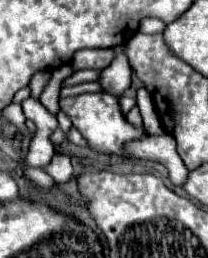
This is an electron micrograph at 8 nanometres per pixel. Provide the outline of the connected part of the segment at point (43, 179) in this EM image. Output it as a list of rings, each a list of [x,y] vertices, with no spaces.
[[[29,168],[24,175],[42,188],[49,189],[54,185],[53,179],[41,168]]]

